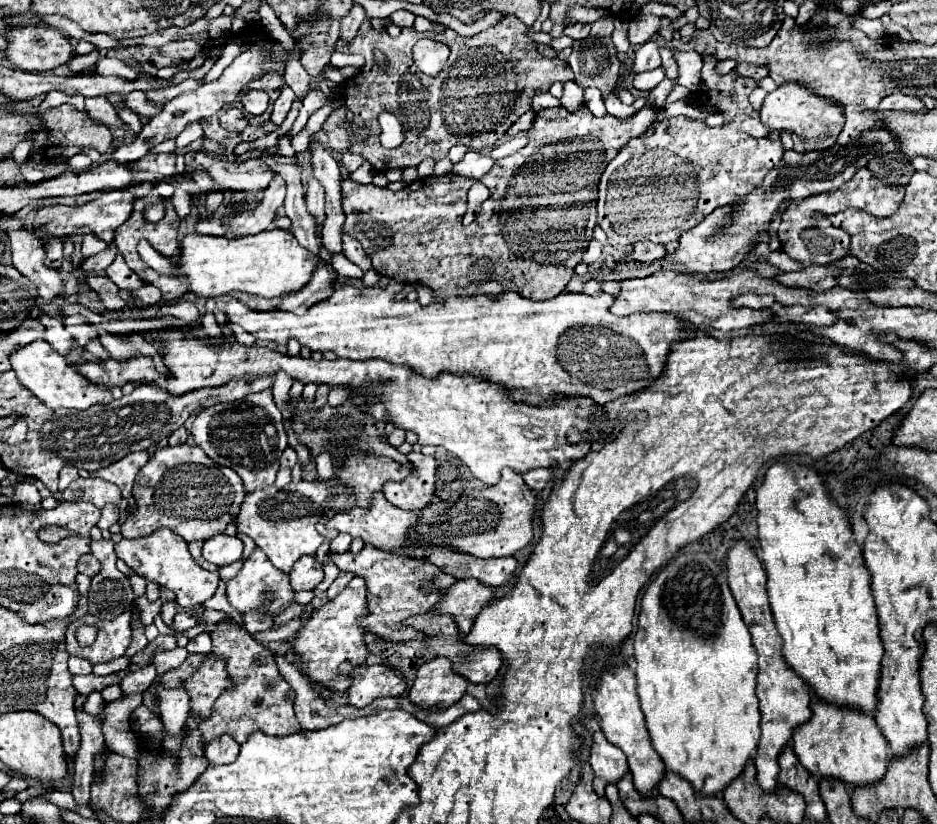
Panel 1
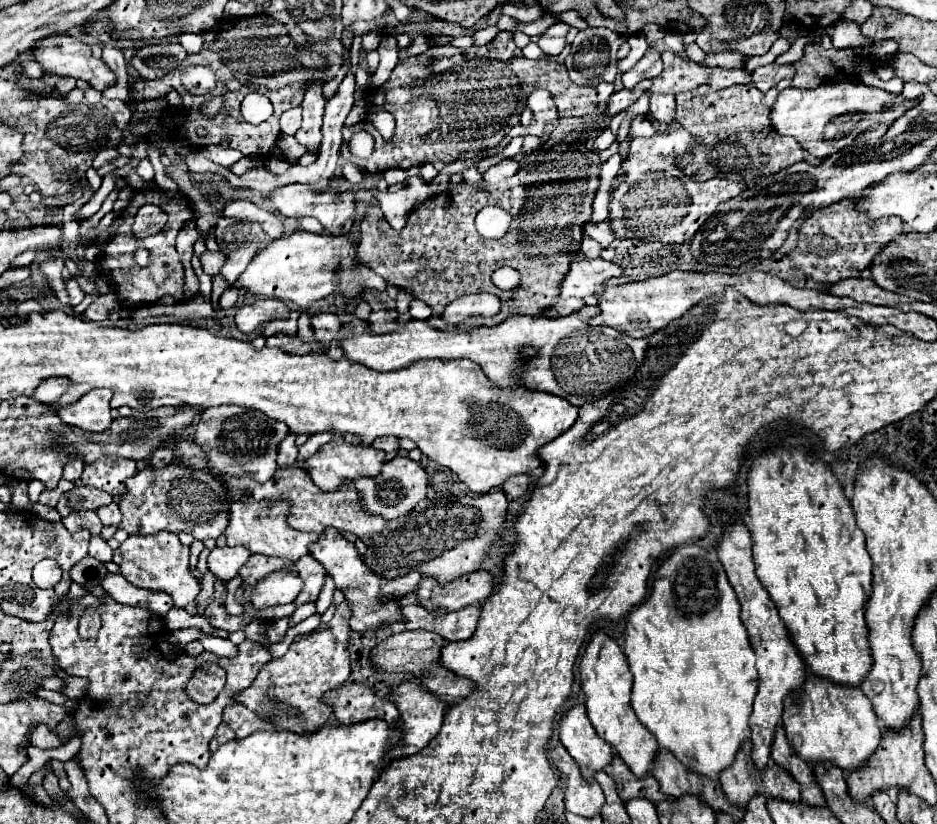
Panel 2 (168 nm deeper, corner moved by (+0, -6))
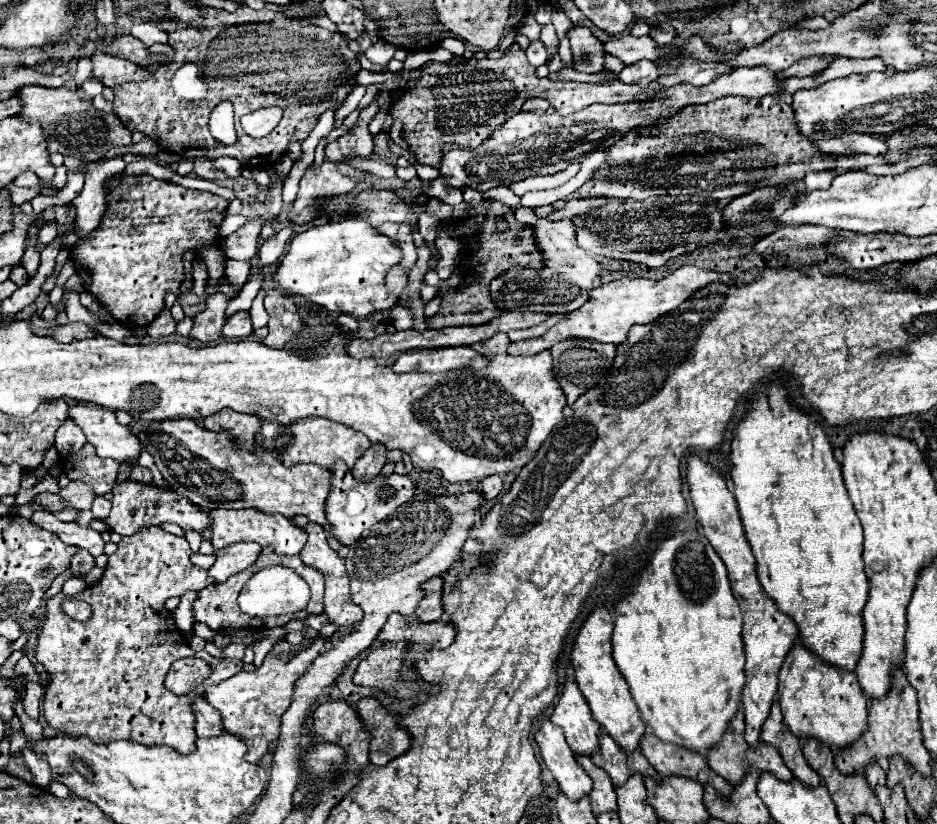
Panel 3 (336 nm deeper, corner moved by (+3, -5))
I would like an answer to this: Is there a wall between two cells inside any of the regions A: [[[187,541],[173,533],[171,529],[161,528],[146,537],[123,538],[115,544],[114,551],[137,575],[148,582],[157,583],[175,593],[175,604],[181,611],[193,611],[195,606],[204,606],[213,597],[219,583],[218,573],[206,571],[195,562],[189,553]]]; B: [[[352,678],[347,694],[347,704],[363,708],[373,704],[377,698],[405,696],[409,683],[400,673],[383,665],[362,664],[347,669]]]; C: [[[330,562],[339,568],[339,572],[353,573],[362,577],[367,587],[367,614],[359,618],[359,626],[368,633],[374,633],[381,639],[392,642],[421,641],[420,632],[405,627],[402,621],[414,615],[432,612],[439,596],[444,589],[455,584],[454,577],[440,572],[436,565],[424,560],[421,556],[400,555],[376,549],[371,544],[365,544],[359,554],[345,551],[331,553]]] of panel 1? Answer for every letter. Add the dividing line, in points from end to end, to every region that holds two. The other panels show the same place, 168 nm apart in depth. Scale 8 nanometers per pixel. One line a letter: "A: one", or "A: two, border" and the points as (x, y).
A: one
B: one
C: one

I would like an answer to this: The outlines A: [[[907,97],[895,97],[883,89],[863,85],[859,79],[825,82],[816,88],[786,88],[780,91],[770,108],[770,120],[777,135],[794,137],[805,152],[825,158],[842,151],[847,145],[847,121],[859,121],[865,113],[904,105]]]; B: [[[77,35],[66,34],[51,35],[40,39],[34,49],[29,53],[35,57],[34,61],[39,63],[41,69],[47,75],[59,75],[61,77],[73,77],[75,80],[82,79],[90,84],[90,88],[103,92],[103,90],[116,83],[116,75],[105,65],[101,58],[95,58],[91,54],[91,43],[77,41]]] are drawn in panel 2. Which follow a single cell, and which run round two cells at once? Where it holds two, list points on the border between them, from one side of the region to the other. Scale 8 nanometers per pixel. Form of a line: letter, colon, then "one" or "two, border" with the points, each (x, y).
A: one
B: one

